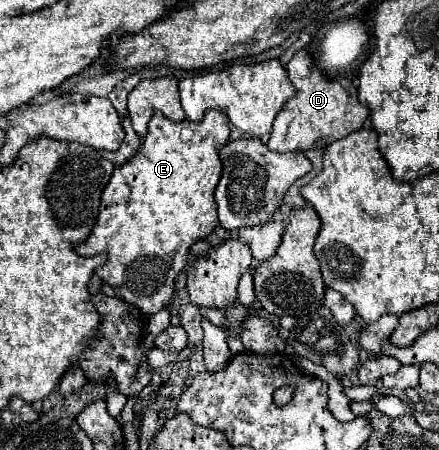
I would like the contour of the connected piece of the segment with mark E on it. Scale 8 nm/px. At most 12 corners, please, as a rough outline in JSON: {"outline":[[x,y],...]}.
{"outline":[[154,113],[76,247],[148,315],[218,225],[230,121]]}

